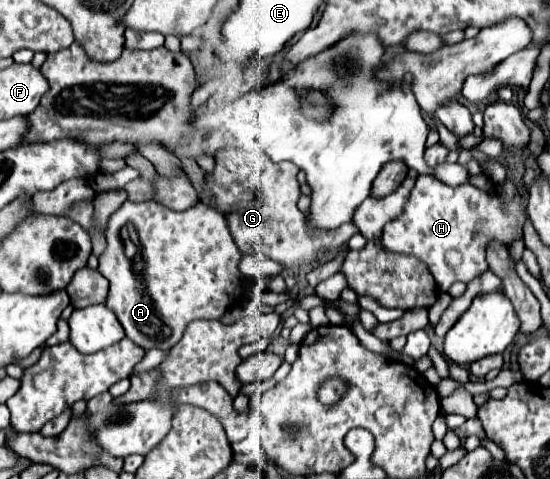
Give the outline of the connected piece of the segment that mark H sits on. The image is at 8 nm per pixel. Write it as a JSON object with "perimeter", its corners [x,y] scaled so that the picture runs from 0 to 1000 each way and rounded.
{"perimeter":[[[760,367],[756,388],[749,392],[742,422],[735,426],[735,438],[724,455],[705,463],[695,480],[695,514],[720,530],[749,530],[756,539],[767,539],[782,568],[793,580],[793,593],[800,605],[815,605],[825,589],[855,589],[876,568],[887,564],[884,547],[884,514],[898,505],[913,505],[916,514],[927,514],[938,501],[949,501],[949,476],[960,455],[956,426],[945,413],[942,401],[935,401],[927,422],[916,422],[916,401],[898,392],[895,401],[873,397],[858,384],[836,384],[836,388],[815,388],[789,367]]]}

